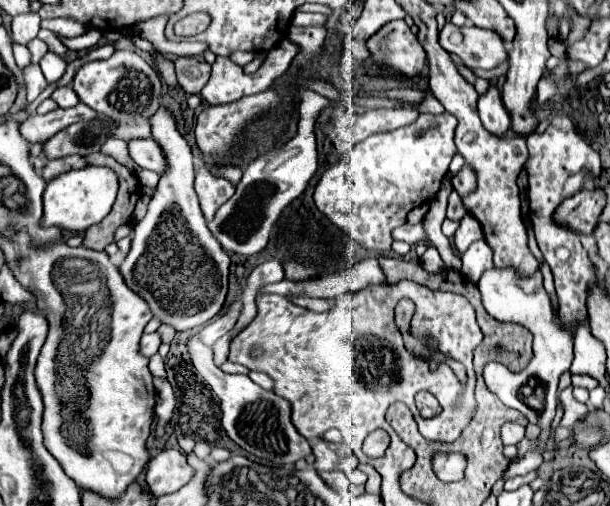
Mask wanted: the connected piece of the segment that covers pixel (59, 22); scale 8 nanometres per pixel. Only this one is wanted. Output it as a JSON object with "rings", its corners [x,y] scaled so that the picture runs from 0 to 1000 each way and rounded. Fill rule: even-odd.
{"rings":[[[87,36],[87,40],[70,40],[67,43],[67,55],[77,55],[84,63],[90,63],[93,71],[103,71],[103,75],[123,75],[123,71],[133,71],[143,55],[116,36]]]}

